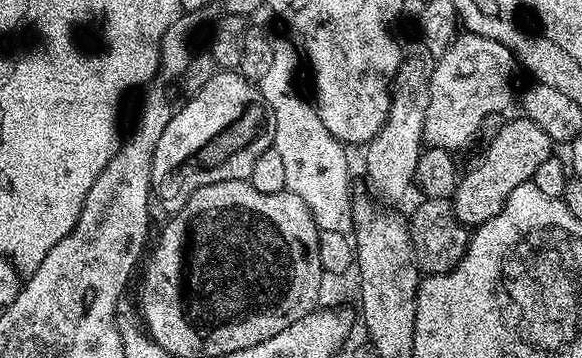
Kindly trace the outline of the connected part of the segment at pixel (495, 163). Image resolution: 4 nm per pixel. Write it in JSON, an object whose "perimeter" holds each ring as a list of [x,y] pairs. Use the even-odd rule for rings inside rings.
{"perimeter":[[[526,118],[506,119],[499,134],[484,147],[485,153],[478,158],[477,165],[457,181],[455,211],[459,222],[467,226],[476,226],[495,218],[495,214],[503,210],[507,198],[511,198],[511,190],[515,190],[515,186],[530,183],[535,170],[539,170],[540,164],[547,162],[547,158],[555,152],[553,139],[535,122]]]}

